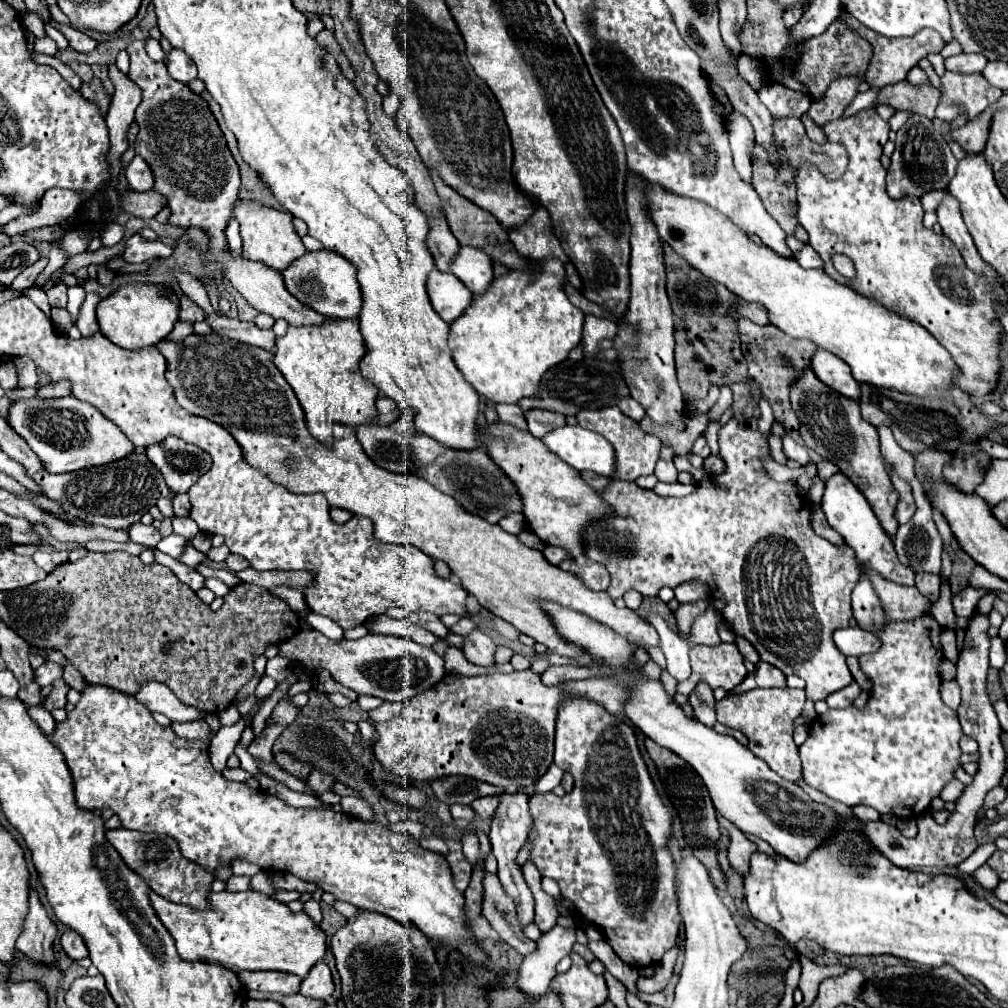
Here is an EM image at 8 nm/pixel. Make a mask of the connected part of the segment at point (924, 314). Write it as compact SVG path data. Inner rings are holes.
M874 108L860 110L856 112L856 116L850 116L850 118L832 120L820 128L828 138L828 142L842 142L846 146L848 160L850 160L844 176L838 180L824 178L818 172L818 168L808 162L804 162L796 170L798 222L810 234L810 246L824 260L824 272L832 276L836 282L850 286L852 290L864 296L876 298L888 310L922 324L952 354L954 362L960 366L962 376L958 380L958 386L974 396L988 394L990 390L996 388L998 372L1000 372L998 342L1000 342L1002 326L994 314L994 300L998 296L1006 296L1004 288L988 290L984 280L966 268L958 248L944 234L936 234L934 230L924 228L924 210L919 198L892 200L886 196L886 184L884 184L886 170L880 164L880 156L882 156L882 146L888 140L890 126L886 120L882 120L876 114ZM836 252L848 256L854 262L854 268L856 268L854 280L848 280L834 270L830 256Z

